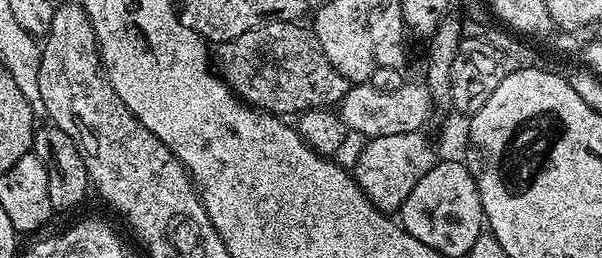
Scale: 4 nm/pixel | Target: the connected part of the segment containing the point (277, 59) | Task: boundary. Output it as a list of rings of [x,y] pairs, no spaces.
[[[271,19],[233,41],[218,44],[217,51],[231,55],[235,62],[233,90],[244,103],[270,115],[295,117],[314,107],[334,108],[347,96],[349,80],[333,69],[314,30],[299,26],[303,25],[290,19]]]

